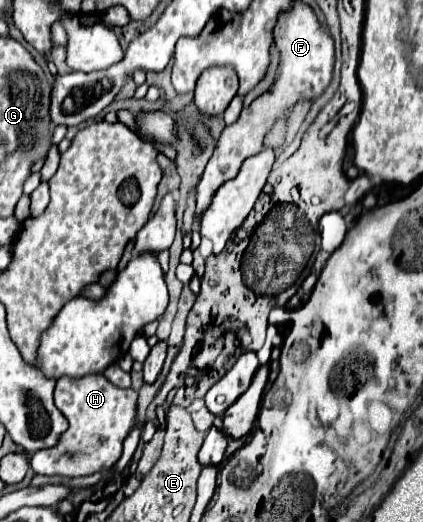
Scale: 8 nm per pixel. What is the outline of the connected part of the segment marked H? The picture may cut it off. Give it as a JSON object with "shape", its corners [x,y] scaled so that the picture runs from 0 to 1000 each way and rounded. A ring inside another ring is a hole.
{"shape":[[[243,716],[201,720],[201,728],[144,724],[130,739],[130,774],[163,805],[163,820],[121,858],[87,862],[73,874],[83,908],[106,912],[215,912],[258,900],[291,866],[291,847],[324,808],[324,751],[262,736]]]}

